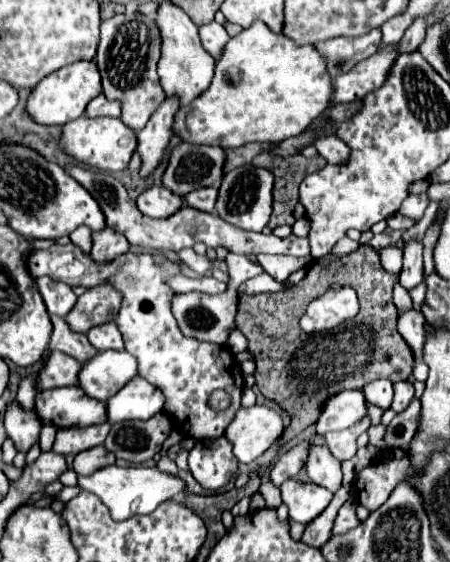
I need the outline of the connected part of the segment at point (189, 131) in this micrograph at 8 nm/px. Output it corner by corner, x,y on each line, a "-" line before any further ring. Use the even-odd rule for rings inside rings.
264,21
252,23
240,35
228,41
222,59
216,63
216,75
204,95
176,115
174,131
186,141
196,145
242,147
246,143
280,143
288,137
300,135
306,127
324,115
334,101
334,85
328,73
328,61
314,45
298,47
284,33
274,33

